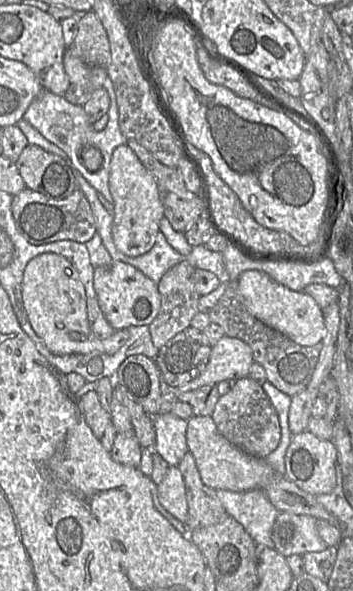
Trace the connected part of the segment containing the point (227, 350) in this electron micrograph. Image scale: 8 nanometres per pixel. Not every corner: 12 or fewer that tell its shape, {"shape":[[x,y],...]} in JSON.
{"shape":[[224,335],[212,346],[202,375],[180,394],[248,377],[253,362],[246,342]]}

